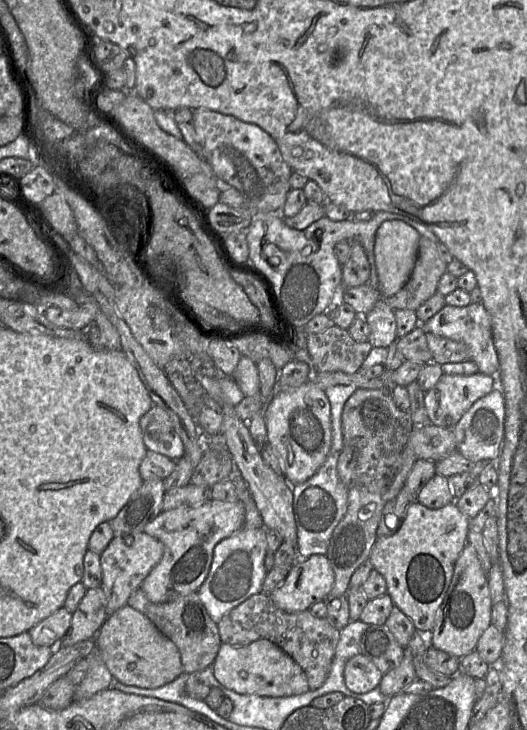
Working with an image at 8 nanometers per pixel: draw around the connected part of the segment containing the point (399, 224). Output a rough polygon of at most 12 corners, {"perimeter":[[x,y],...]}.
{"perimeter":[[401,220],[376,231],[382,298],[399,292],[418,255],[419,232]]}

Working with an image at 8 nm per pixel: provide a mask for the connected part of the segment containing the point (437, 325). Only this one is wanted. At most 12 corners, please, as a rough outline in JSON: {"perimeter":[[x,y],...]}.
{"perimeter":[[483,303],[445,305],[425,332],[465,344],[478,372],[499,358]]}

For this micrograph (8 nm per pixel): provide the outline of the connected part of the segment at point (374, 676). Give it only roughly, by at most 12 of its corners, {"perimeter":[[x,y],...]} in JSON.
{"perimeter":[[359,653],[345,664],[346,687],[366,693],[384,674]]}

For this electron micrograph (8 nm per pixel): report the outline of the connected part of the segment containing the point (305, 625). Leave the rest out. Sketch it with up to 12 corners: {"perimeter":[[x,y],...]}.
{"perimeter":[[257,593],[218,623],[221,643],[267,639],[325,681],[340,630]]}

